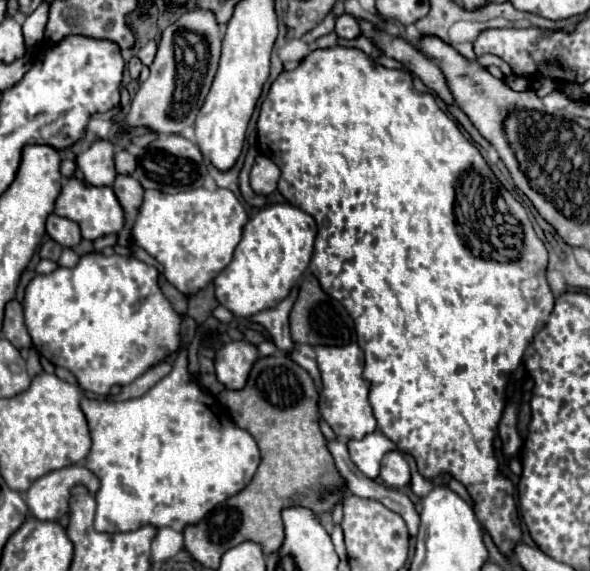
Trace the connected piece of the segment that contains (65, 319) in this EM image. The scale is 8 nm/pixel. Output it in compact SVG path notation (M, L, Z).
M85 254L81 256L79 264L75 268L57 268L55 272L51 274L37 274L25 288L25 300L23 300L23 310L25 310L25 328L35 344L35 350L45 356L53 366L61 366L65 370L69 370L75 378L77 378L77 384L85 390L85 392L91 392L91 394L97 394L97 396L107 396L111 386L119 384L119 386L125 386L125 384L131 384L135 378L139 378L141 374L145 374L151 366L163 362L167 356L171 356L173 352L177 352L177 348L181 348L181 316L171 308L169 300L163 296L159 284L157 284L157 268L155 266L149 266L141 260L137 260L135 256L119 256L119 254L113 254L113 256L101 256L101 254Z

